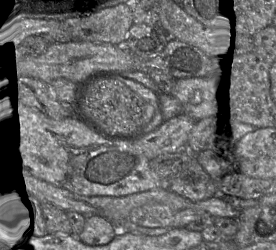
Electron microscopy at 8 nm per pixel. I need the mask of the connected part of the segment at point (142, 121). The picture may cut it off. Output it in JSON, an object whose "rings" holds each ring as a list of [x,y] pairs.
{"rings":[[[105,75],[94,79],[84,87],[79,104],[90,121],[110,134],[127,134],[143,129],[152,118],[161,114],[158,92],[124,76]]]}

